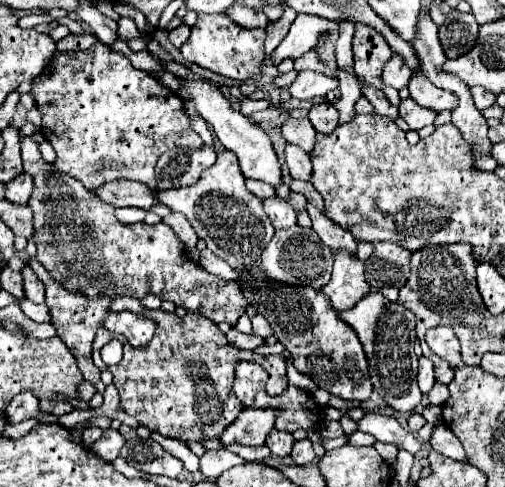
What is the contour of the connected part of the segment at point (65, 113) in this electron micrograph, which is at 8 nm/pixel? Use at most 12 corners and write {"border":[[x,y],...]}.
{"border":[[97,42],[33,82],[55,168],[155,188],[183,100]]}

